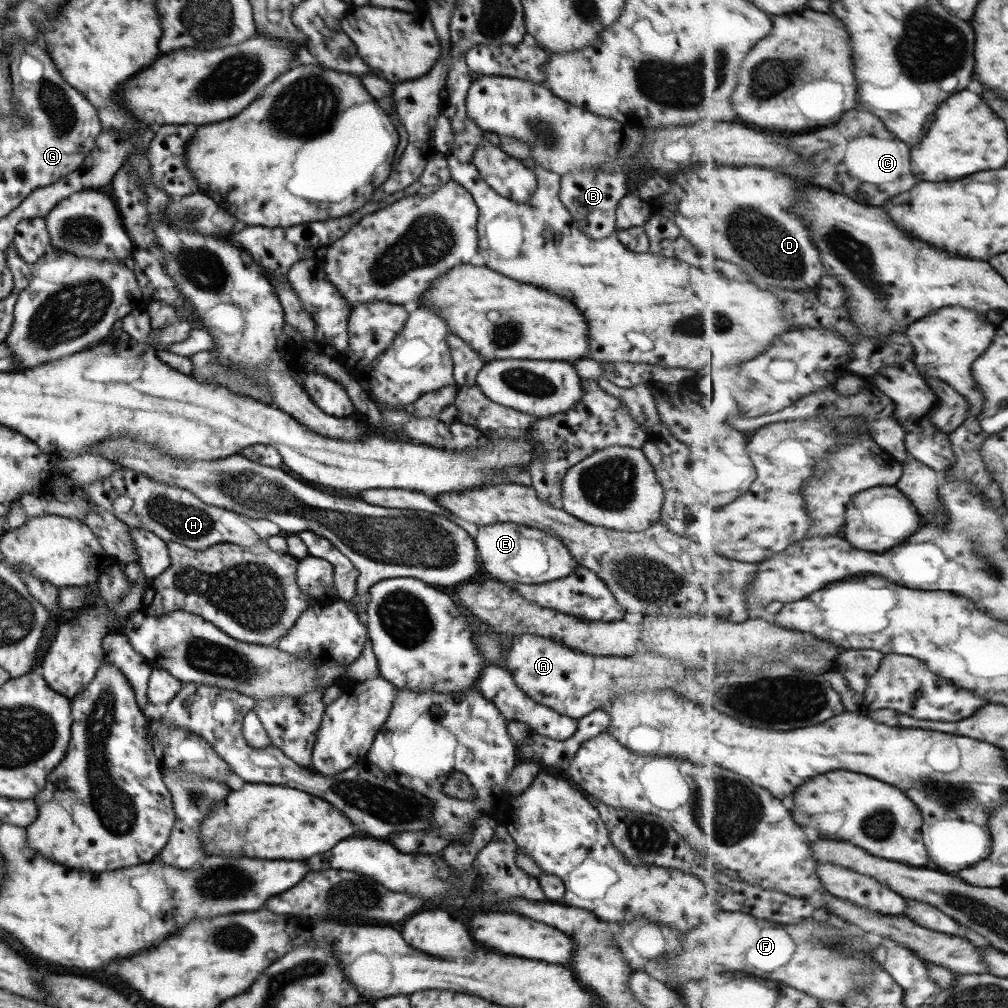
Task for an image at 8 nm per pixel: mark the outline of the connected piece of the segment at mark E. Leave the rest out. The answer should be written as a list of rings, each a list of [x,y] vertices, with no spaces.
[[[511,522],[479,526],[474,543],[481,573],[491,574],[502,583],[541,584],[569,576],[578,566],[567,547],[556,536],[531,526]]]

